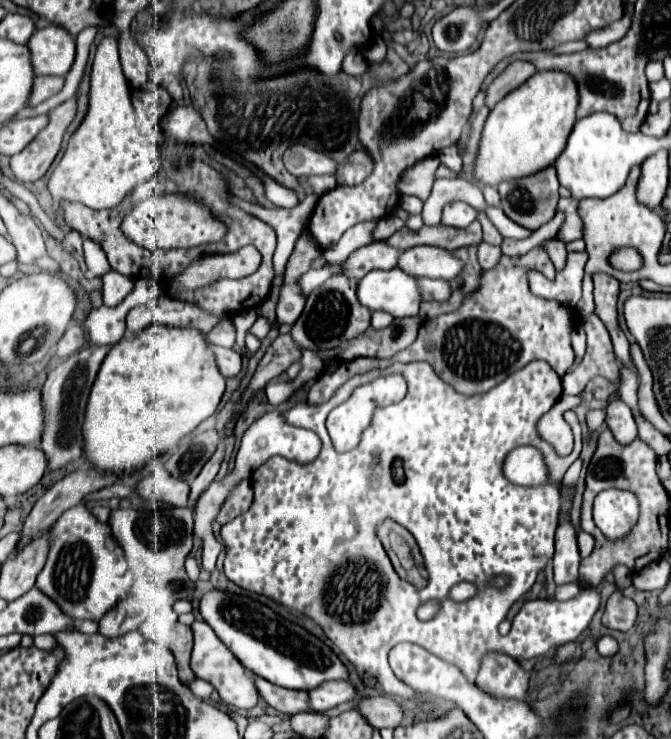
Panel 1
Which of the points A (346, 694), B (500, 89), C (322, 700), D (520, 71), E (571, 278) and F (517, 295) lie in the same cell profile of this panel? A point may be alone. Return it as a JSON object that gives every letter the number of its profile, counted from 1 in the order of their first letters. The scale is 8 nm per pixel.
{"A":1,"B":2,"C":1,"D":2,"E":3,"F":4}

